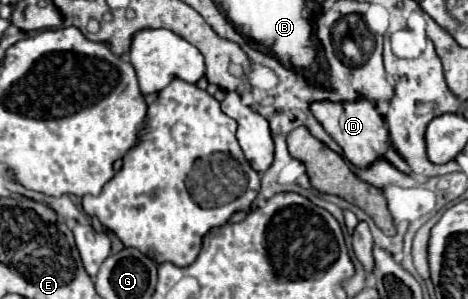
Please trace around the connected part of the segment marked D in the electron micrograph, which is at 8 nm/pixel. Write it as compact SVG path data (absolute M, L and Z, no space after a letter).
M359 99L355 103L317 101L311 105L311 111L317 117L317 121L325 127L325 131L339 143L339 147L343 149L343 157L359 169L371 167L375 161L383 159L385 153L393 147L389 141L389 129L385 127L383 117L375 109L375 105L367 99Z

